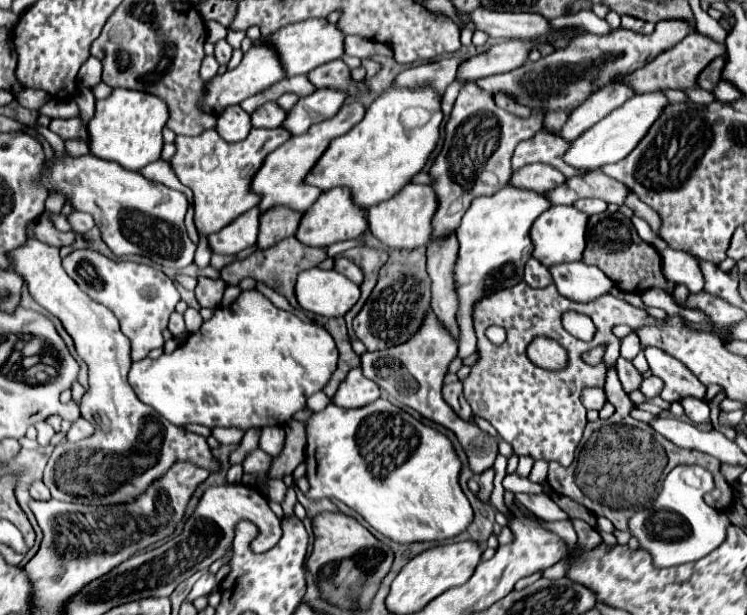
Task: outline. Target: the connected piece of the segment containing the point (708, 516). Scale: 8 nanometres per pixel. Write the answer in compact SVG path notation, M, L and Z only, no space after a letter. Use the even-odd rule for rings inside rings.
M676 466L664 480L660 496L650 510L636 512L628 526L640 548L652 554L656 568L670 568L686 562L696 562L710 554L726 540L726 528L730 524L726 512L714 510L704 502L704 494L714 488L712 474L702 466ZM668 524L668 538L666 538Z

